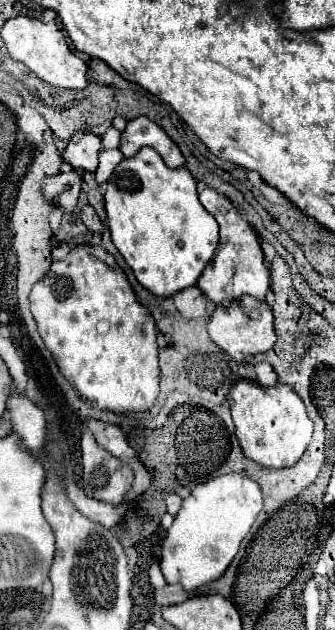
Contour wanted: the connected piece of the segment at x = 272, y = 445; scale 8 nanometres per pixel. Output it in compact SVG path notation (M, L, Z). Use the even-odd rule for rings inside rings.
M238 380L232 384L228 398L232 404L236 436L246 458L268 468L286 468L300 460L310 442L314 424L306 414L302 398L292 386L278 382L266 388L254 380Z

